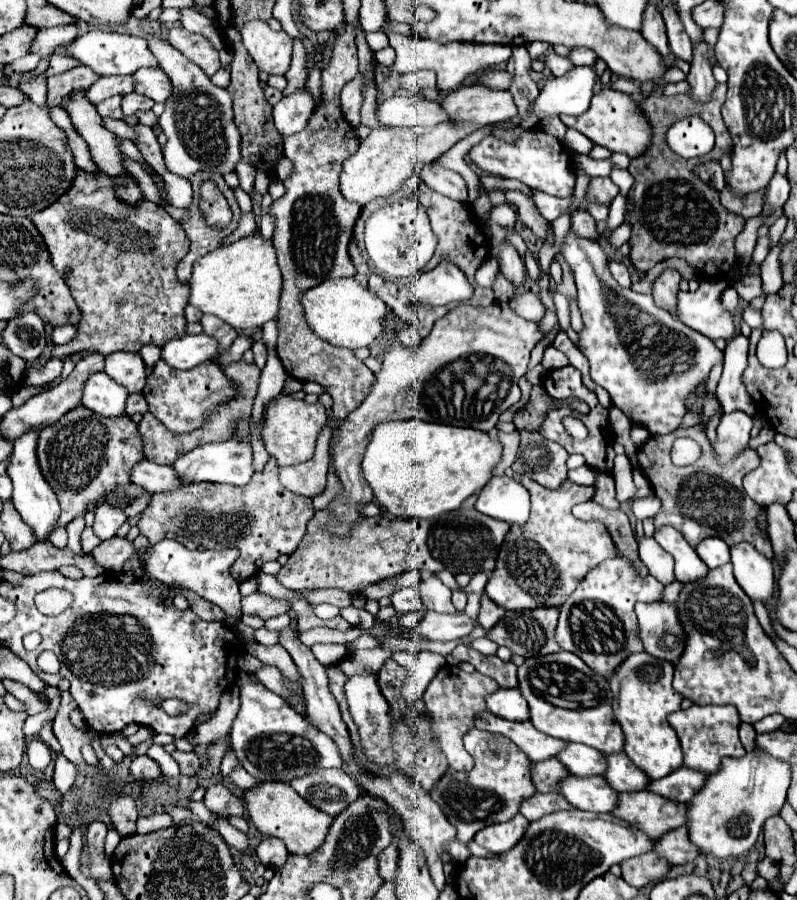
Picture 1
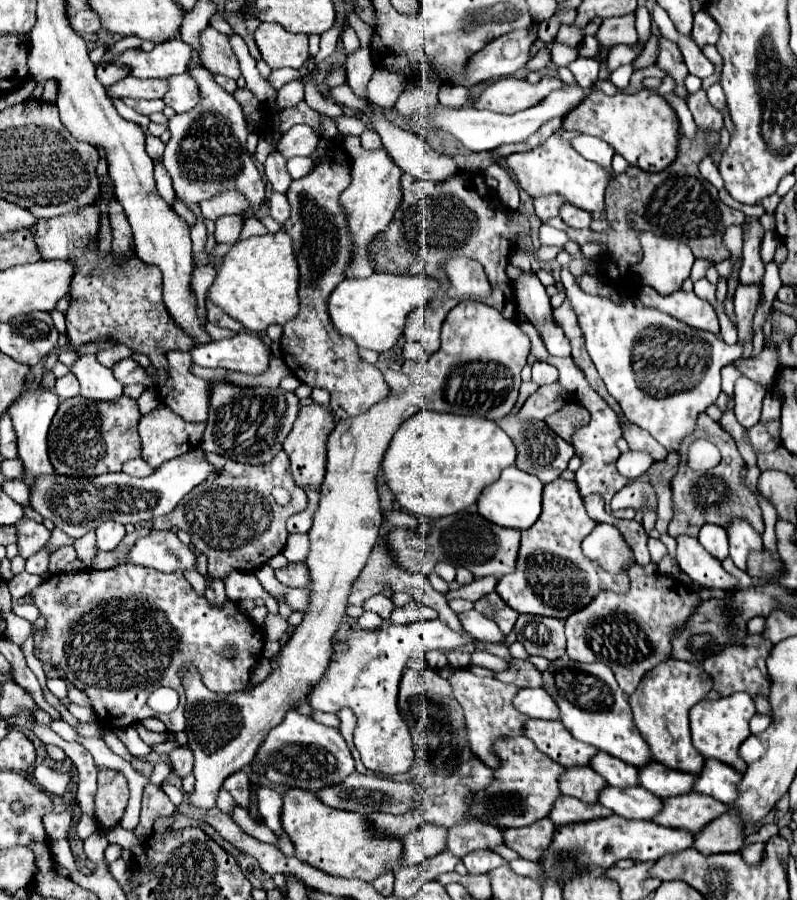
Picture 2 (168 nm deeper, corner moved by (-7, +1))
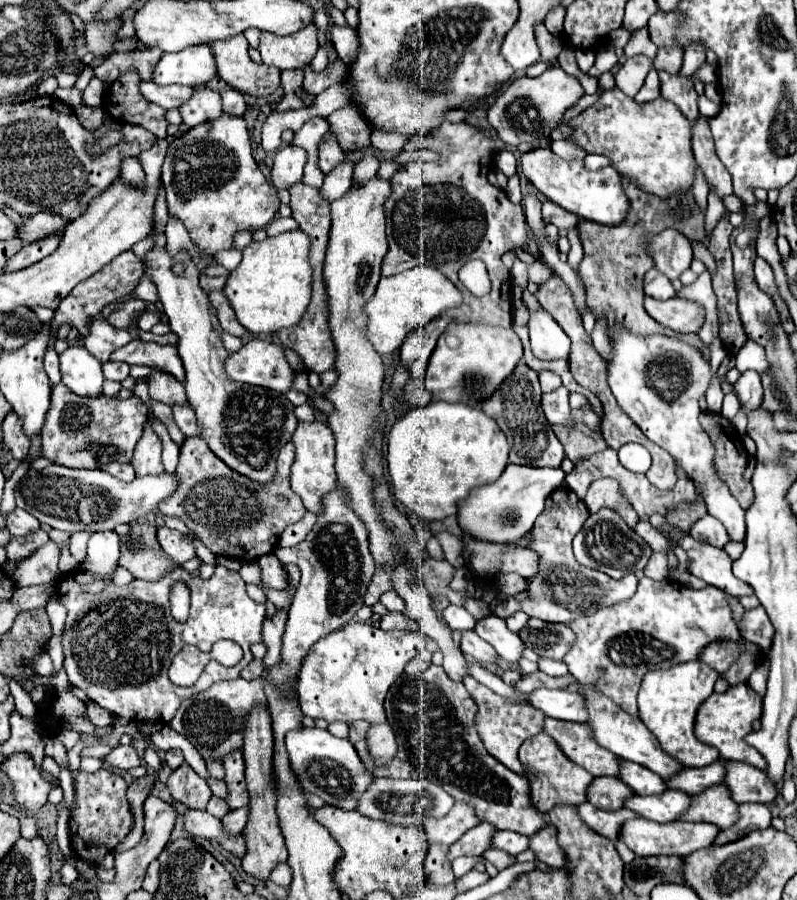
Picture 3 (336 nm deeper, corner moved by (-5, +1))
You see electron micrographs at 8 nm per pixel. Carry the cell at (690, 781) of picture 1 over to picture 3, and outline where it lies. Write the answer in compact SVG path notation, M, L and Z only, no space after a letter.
M723 761L725 779L723 785L731 791L731 799L737 803L771 803L777 795L777 787L765 781L765 773L739 761Z

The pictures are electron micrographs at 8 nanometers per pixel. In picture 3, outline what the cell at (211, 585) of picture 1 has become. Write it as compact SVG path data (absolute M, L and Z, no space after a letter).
M157 527L157 541L167 557L177 565L183 565L185 561L195 557L195 547L191 539L179 531L171 531L169 527Z

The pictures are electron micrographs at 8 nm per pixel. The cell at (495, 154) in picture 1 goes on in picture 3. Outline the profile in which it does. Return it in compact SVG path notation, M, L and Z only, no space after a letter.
M549 147L523 153L521 167L523 167L525 179L539 193L543 193L549 201L561 205L567 211L577 213L583 219L603 223L603 225L617 225L625 219L625 211L627 211L629 203L621 189L621 177L613 167L589 171L587 167L583 167L583 159L567 161L567 159L555 155Z

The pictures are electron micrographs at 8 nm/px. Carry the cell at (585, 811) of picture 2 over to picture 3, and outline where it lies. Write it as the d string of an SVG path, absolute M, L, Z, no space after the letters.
M591 803L577 805L577 815L589 829L593 829L595 833L599 833L611 841L617 839L617 829L621 829L621 821L625 821L629 817L637 817L635 813L629 813L629 809L603 811Z

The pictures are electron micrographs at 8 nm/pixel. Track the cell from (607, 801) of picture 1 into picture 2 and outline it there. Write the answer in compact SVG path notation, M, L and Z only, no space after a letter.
M605 787L599 795L599 803L625 819L643 821L653 821L653 817L663 809L663 799L655 797L653 793L647 793L643 787Z

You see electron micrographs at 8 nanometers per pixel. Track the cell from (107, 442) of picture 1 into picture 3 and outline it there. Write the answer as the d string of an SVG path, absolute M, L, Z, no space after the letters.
M59 383L53 387L49 417L45 421L45 429L41 431L43 457L73 469L99 469L101 463L105 465L111 461L129 463L143 433L147 413L147 405L137 395L131 395L129 399L105 395L85 399L69 393L69 389Z

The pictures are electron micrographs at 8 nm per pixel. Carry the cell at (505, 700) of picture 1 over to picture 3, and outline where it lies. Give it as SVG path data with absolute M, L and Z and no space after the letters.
M535 689L529 693L529 705L543 711L545 717L585 723L585 709L581 709L581 697L567 689Z

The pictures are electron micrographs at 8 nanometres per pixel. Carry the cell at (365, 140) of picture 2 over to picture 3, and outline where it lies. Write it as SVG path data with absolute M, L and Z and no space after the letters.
M365 151L365 157L355 165L353 181L357 181L357 183L367 181L367 179L375 177L377 169L379 169L379 159L377 159L373 153L367 153L367 151Z

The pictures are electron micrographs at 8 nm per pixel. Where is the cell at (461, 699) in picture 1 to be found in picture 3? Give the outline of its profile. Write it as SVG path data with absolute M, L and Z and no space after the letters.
M465 677L463 685L477 705L475 727L477 727L477 733L479 733L485 749L489 751L489 755L493 755L499 763L503 763L511 771L523 773L523 765L517 759L517 749L527 737L533 737L541 731L545 715L541 711L529 707L525 701L509 701L509 697L501 697L497 693L491 693L491 689L477 683L473 677Z

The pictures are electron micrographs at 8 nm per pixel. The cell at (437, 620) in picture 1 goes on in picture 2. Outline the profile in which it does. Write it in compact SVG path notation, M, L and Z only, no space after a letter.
M439 619L409 625L385 623L373 631L357 627L343 639L347 649L331 655L331 665L327 665L327 671L311 689L307 703L315 711L323 713L339 713L343 707L349 707L359 721L357 751L361 753L363 765L385 777L405 773L415 761L409 729L397 711L397 689L407 659L419 657L431 649L453 651L455 647L467 645L471 641L473 639L469 635L461 637L459 633L443 625Z

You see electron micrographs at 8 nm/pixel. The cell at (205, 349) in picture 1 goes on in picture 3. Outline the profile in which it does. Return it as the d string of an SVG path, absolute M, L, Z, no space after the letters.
M253 337L239 351L225 359L225 371L233 381L267 387L287 393L293 383L293 371L283 349L273 341Z

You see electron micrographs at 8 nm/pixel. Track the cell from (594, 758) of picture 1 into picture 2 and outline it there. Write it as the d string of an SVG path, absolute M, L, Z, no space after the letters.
M599 751L593 759L591 759L591 767L607 779L607 783L615 785L615 787L639 787L639 767L635 765L627 765L625 761Z

